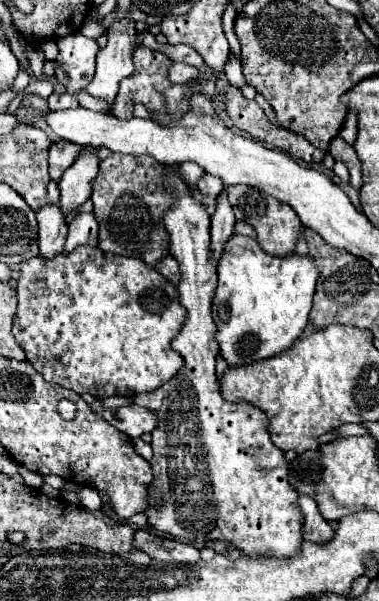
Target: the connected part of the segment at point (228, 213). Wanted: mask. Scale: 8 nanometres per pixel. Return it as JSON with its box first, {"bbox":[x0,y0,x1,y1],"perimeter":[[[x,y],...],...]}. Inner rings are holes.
{"bbox":[210,194,234,264],"perimeter":[[[220,194],[218,196],[218,206],[216,212],[212,216],[212,240],[210,240],[210,248],[212,248],[212,256],[214,256],[214,264],[218,264],[218,256],[226,244],[226,240],[234,234],[234,212],[232,206],[228,202],[228,194]]]}

